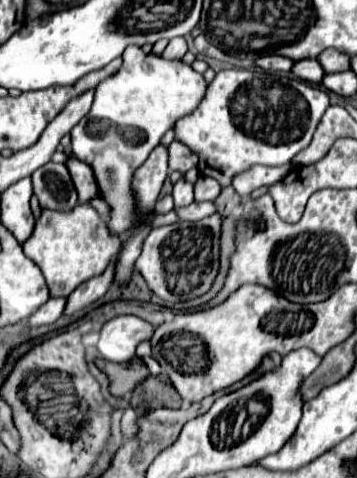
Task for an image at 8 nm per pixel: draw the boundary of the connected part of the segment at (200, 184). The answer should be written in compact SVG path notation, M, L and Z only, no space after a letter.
M201 176L195 184L195 200L215 200L221 192L221 186L213 178Z

